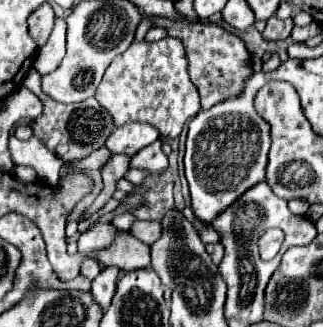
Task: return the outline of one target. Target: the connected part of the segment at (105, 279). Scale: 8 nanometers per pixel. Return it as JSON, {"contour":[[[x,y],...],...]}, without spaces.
{"contour":[[[108,267],[106,271],[100,271],[100,275],[92,281],[90,293],[92,293],[94,303],[100,305],[102,311],[106,311],[106,307],[110,307],[110,301],[116,291],[116,277],[118,277],[118,269]]]}

